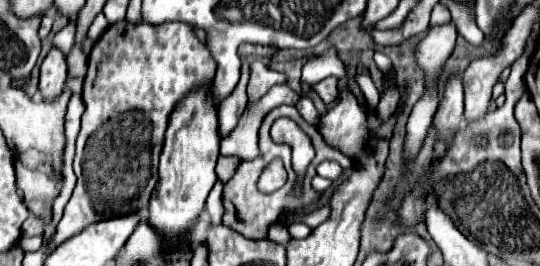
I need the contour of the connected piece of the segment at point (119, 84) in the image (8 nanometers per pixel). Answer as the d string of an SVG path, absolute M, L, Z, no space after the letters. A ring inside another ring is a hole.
M123 20L121 24L107 28L107 32L95 42L89 54L89 70L83 84L85 112L81 118L77 152L73 160L77 186L65 206L61 222L55 228L55 236L49 240L49 250L57 248L67 238L99 220L139 214L139 224L145 222L149 198L153 186L157 184L159 154L163 148L169 114L191 90L201 88L203 84L213 80L215 70L217 62L213 60L209 48L195 36L195 26L189 26L189 22L165 22L161 26L151 26L143 20L137 24Z

